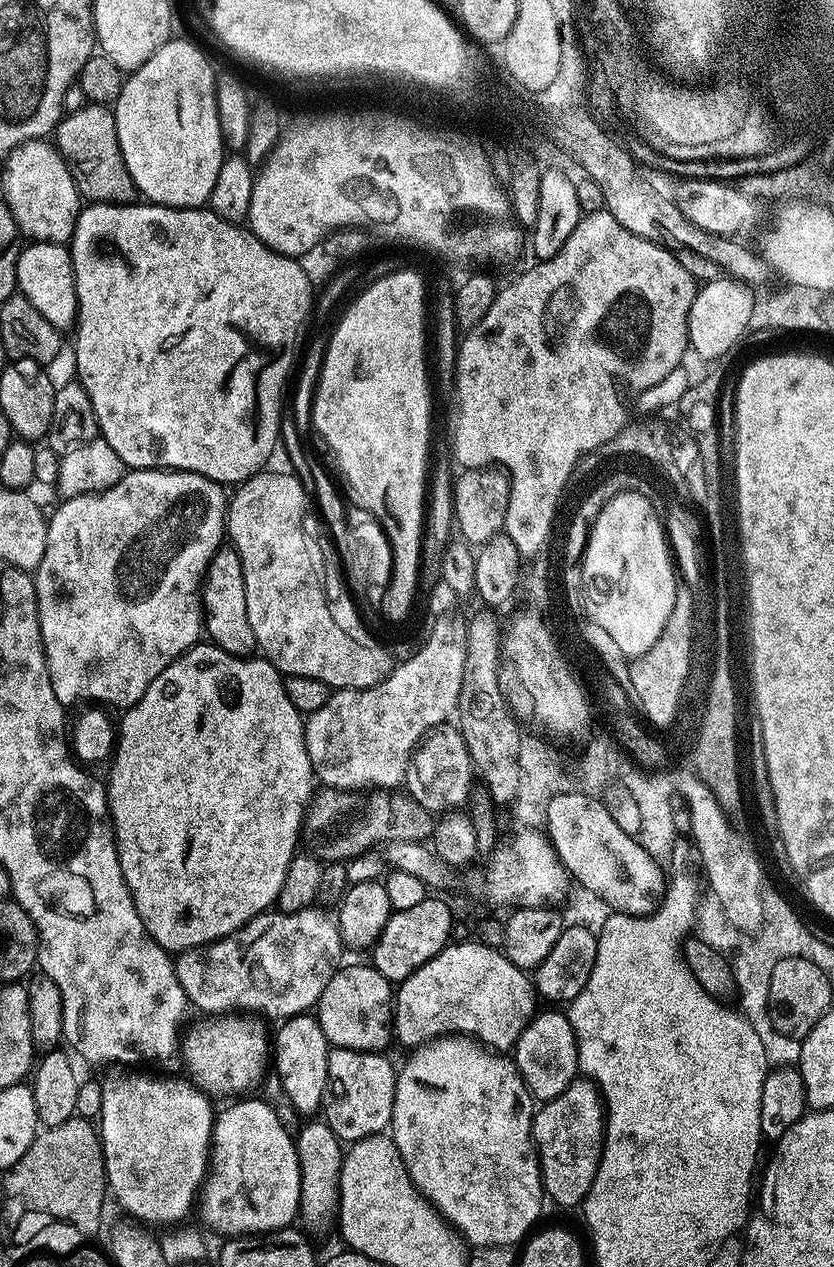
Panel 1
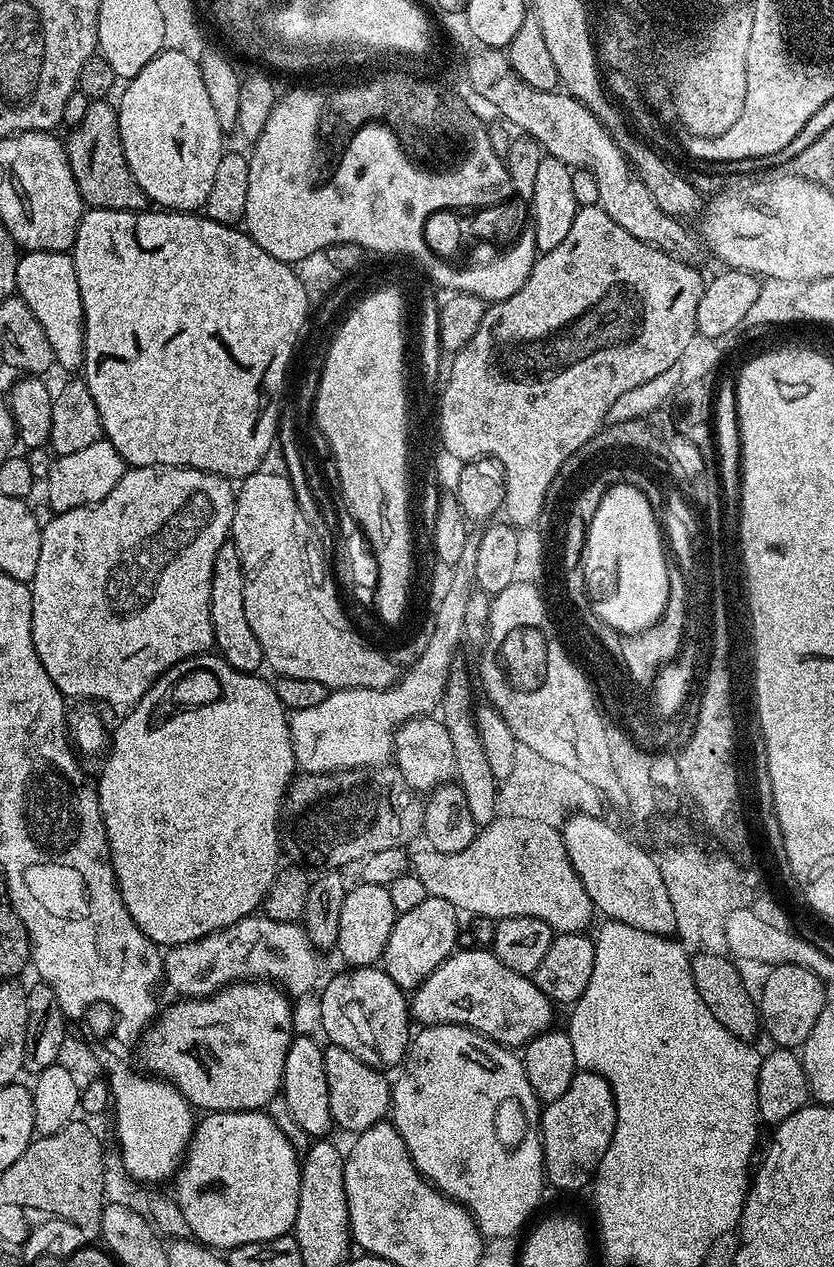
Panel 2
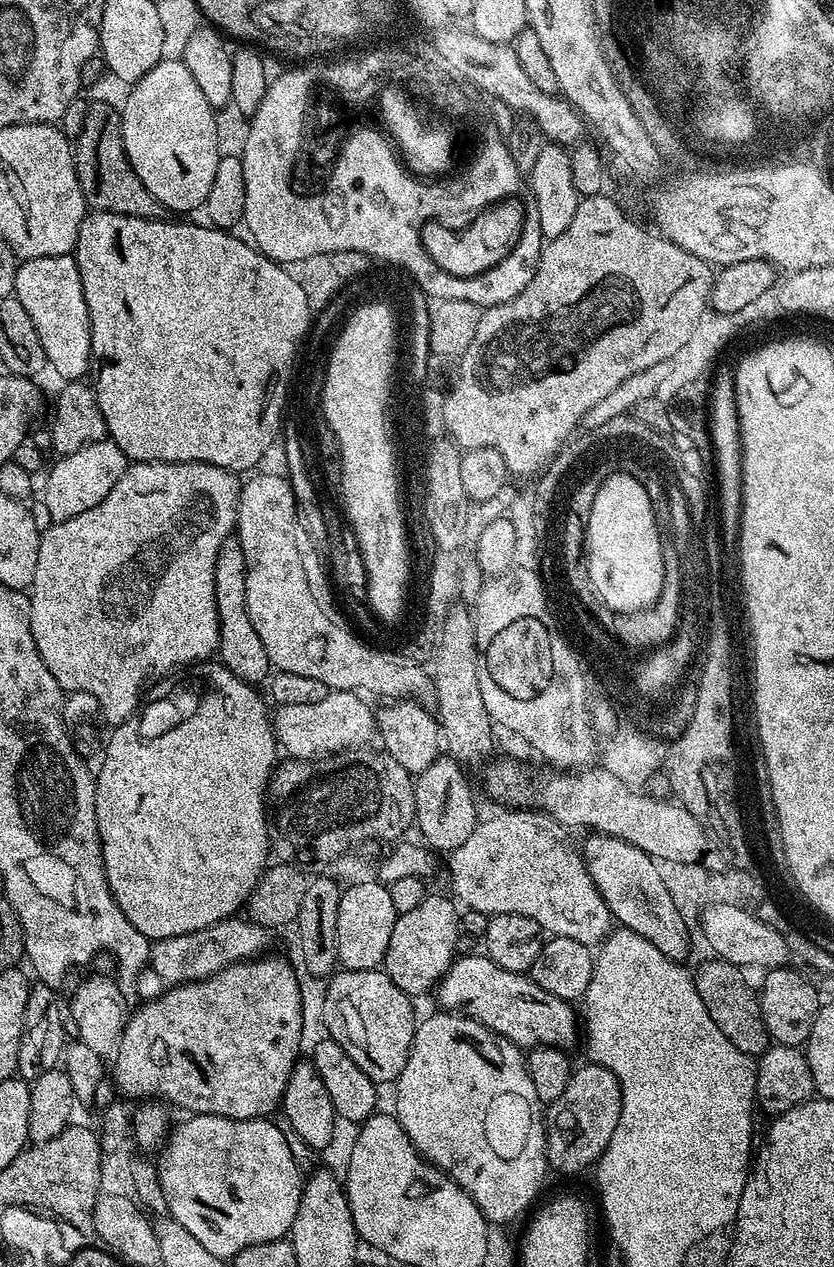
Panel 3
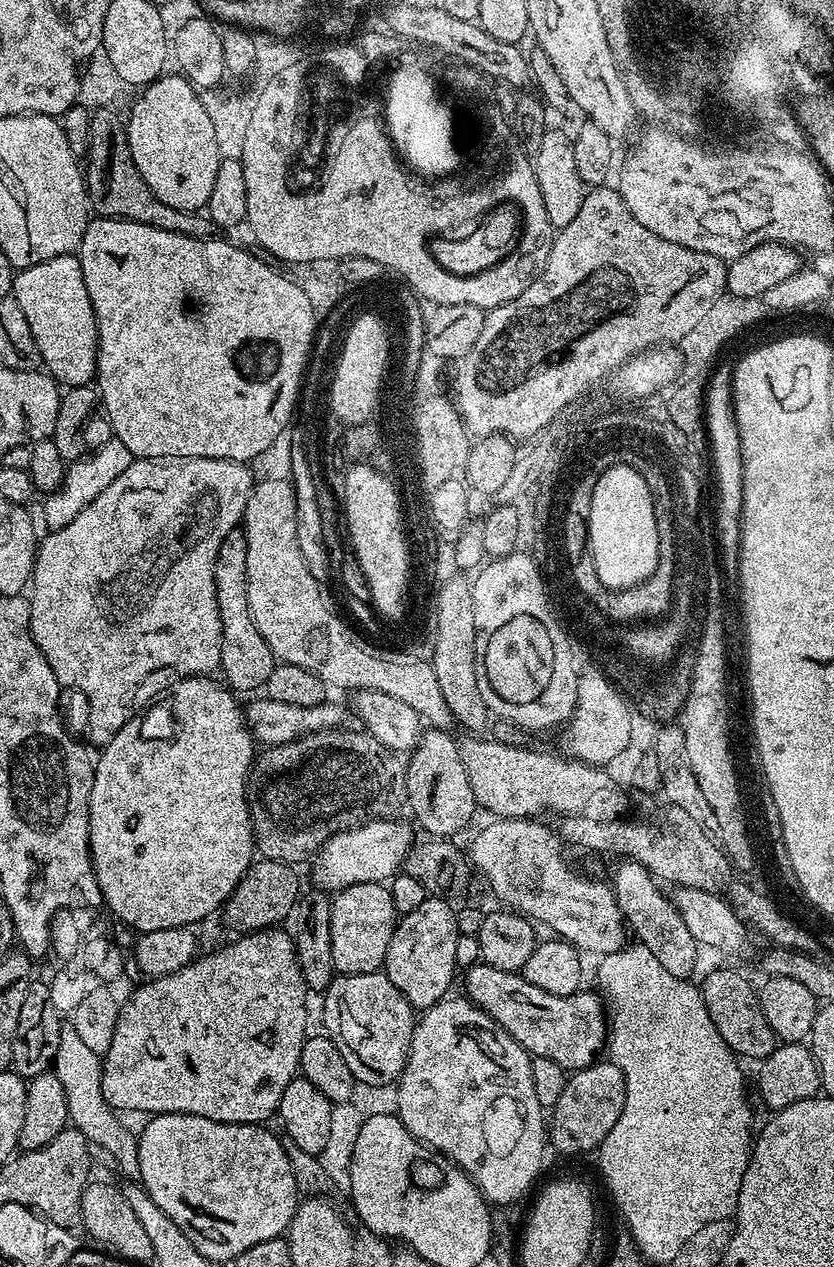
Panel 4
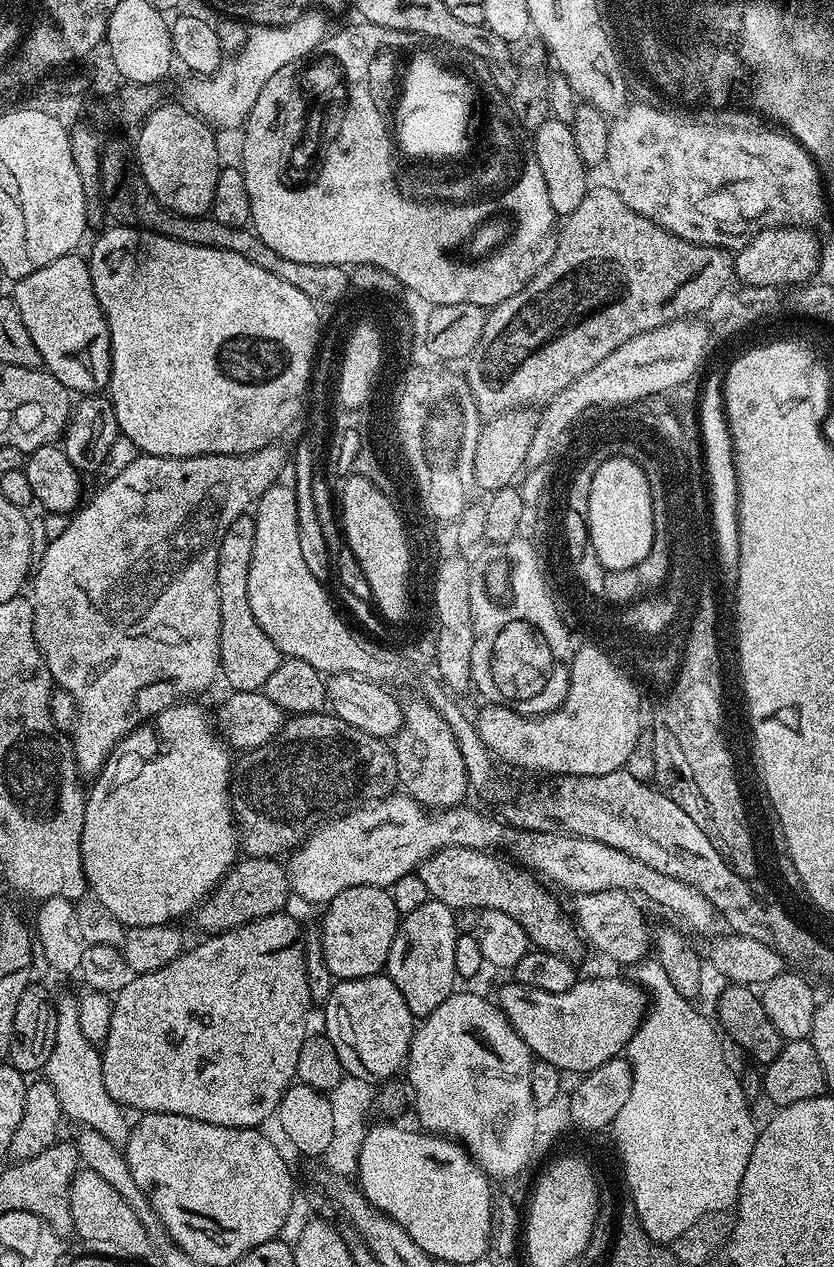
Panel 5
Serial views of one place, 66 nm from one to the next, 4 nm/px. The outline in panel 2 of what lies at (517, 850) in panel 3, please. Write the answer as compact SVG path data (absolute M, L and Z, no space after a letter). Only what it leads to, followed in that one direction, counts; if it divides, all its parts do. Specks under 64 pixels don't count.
M525 814L502 817L483 825L466 850L446 854L433 852L427 846L421 848L421 852L411 853L410 870L421 880L422 886L426 886L428 895L446 898L446 902L453 904L461 913L468 912L472 916L485 916L495 921L533 916L548 923L557 933L584 932L592 914L595 915L596 909L567 856L563 834L557 825L544 820L534 821Z

